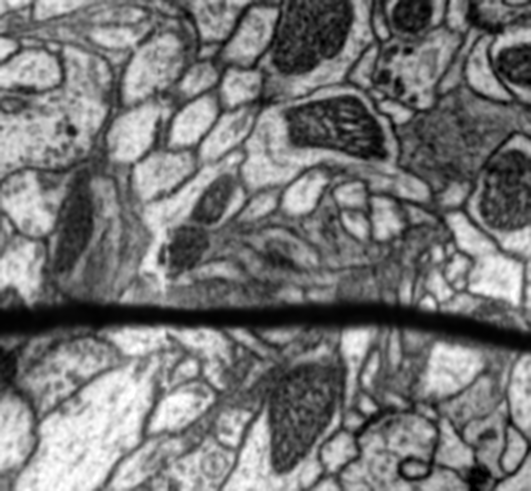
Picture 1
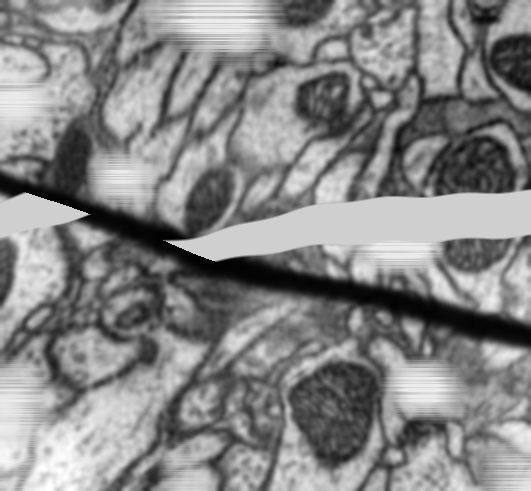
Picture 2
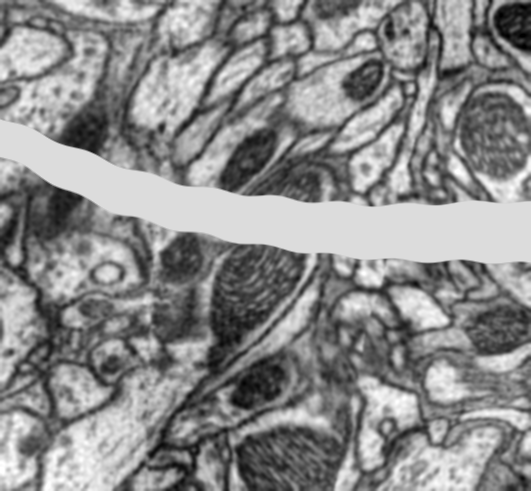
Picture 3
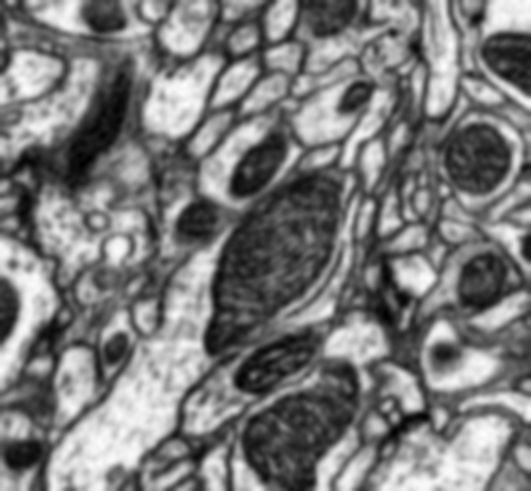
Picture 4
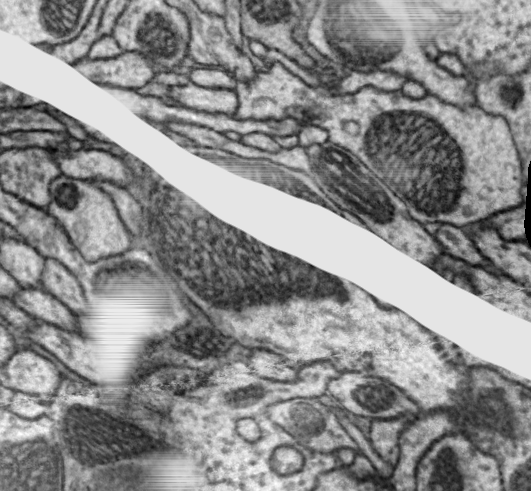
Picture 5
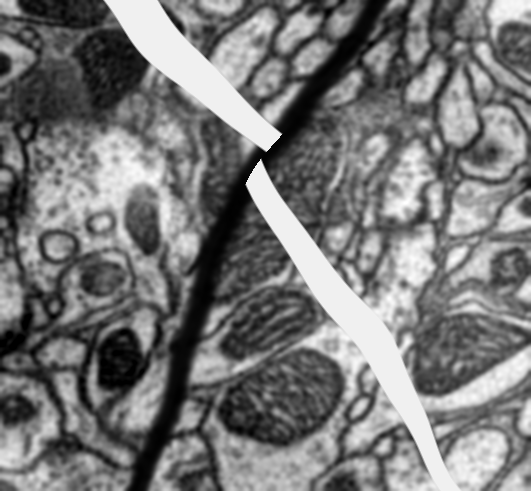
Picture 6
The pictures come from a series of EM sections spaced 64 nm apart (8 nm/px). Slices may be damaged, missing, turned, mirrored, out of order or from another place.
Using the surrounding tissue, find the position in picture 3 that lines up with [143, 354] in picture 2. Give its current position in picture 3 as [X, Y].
[130, 394]

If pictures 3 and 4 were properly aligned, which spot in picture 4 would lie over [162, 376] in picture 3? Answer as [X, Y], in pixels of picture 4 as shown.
[165, 360]

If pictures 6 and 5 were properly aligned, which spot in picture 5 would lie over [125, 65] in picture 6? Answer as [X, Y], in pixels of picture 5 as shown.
[87, 421]

